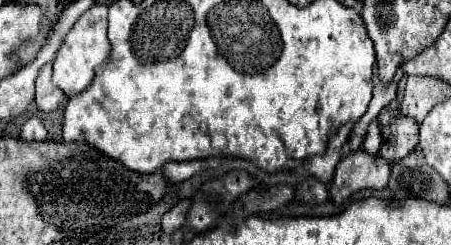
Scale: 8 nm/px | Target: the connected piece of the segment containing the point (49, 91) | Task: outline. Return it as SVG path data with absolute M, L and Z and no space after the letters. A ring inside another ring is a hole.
M44 64L36 78L36 106L42 112L52 112L66 104L66 94L52 84L52 64Z

